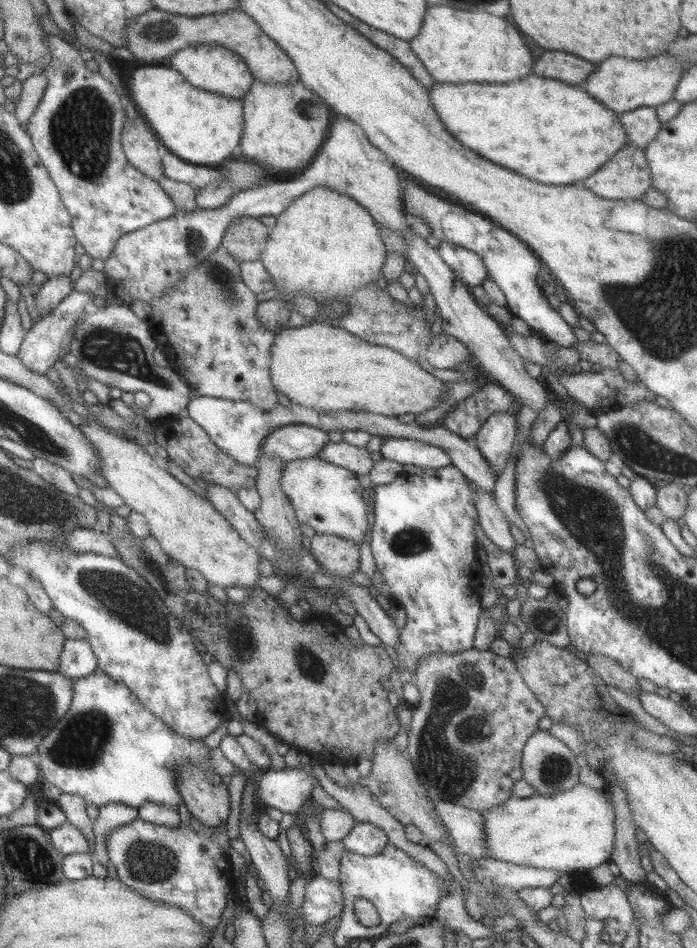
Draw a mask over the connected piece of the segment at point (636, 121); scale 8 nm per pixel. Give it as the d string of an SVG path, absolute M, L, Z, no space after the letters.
M641 106L625 112L619 121L632 145L641 149L659 133L663 125L656 116L655 108L649 106Z

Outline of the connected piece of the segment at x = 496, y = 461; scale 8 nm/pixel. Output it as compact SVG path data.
M498 412L492 414L477 433L476 446L498 476L508 465L519 432L518 423L518 417L512 413Z

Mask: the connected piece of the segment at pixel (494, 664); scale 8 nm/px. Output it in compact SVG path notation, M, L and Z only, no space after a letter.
M474 647L458 652L431 652L423 656L415 671L414 684L418 686L422 700L416 704L413 712L411 728L409 729L408 747L404 750L408 758L413 762L415 771L422 785L426 787L429 797L435 800L449 800L454 804L461 804L472 810L483 811L495 807L512 796L512 791L517 780L523 778L521 767L522 751L526 741L538 731L538 721L545 716L544 705L533 695L533 692L524 683L516 668L516 663L511 657L497 655L492 650L480 651Z

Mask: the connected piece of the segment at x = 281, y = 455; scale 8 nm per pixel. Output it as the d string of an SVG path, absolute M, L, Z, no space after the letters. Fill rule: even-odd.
M288 424L272 430L262 442L262 455L289 461L314 458L330 442L328 432L304 424Z

